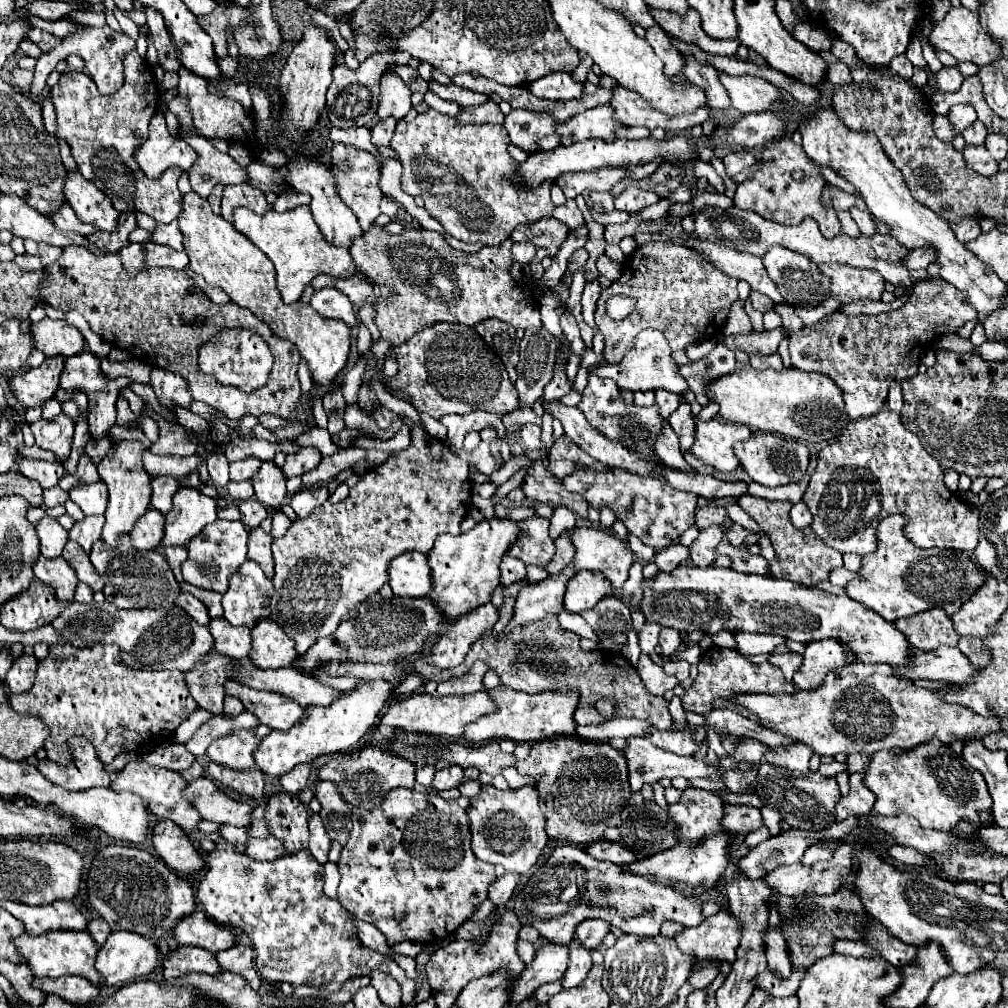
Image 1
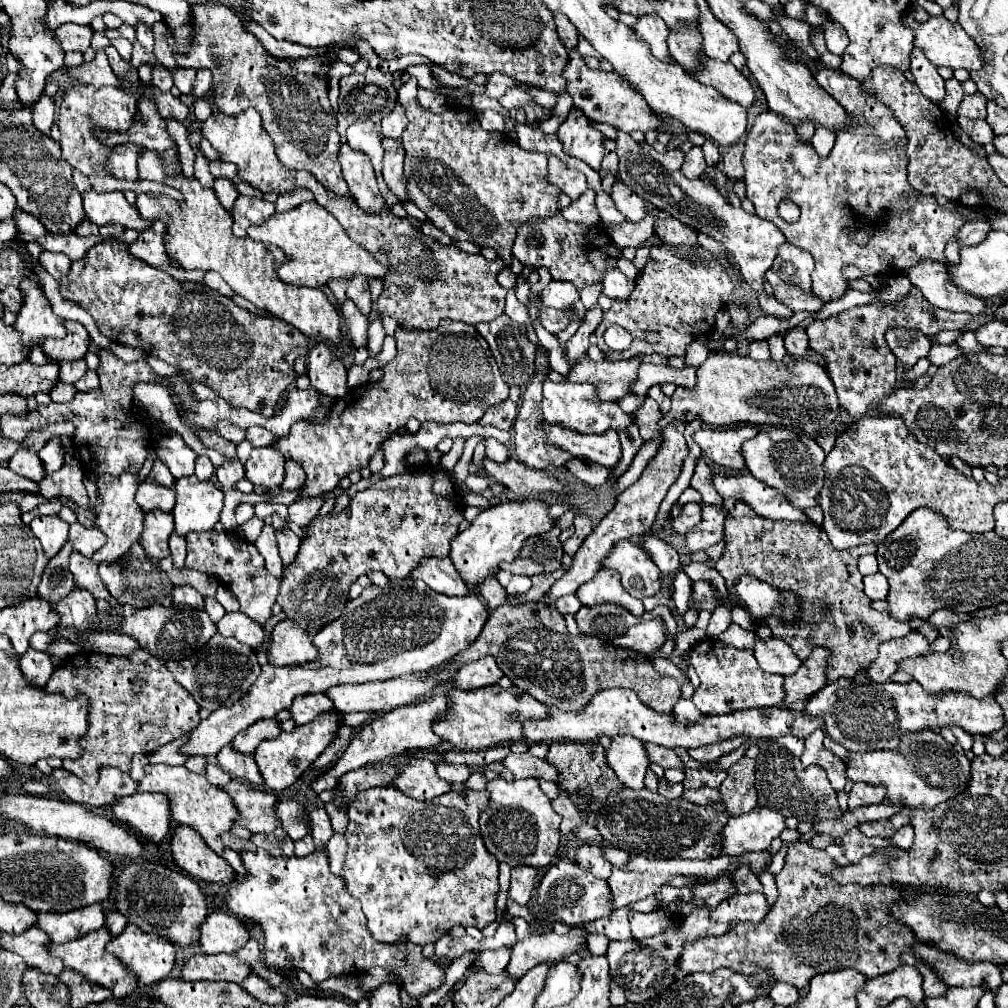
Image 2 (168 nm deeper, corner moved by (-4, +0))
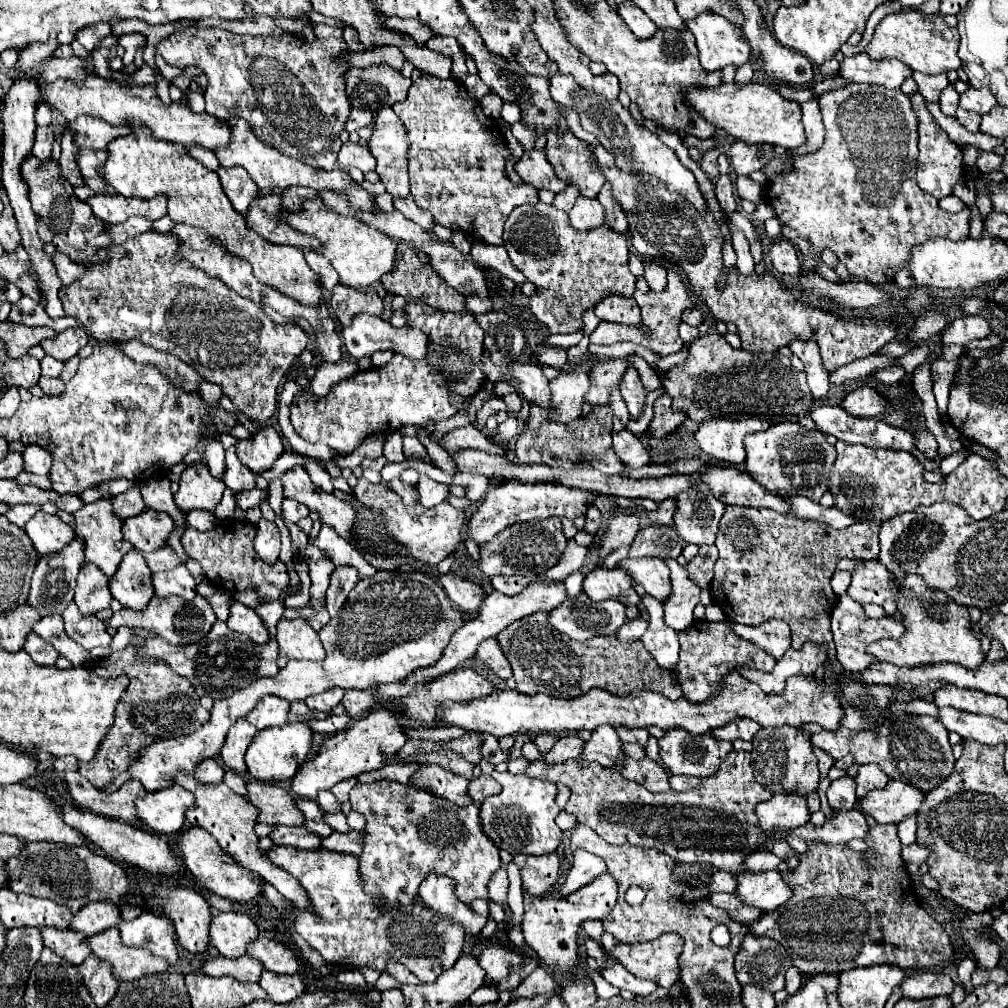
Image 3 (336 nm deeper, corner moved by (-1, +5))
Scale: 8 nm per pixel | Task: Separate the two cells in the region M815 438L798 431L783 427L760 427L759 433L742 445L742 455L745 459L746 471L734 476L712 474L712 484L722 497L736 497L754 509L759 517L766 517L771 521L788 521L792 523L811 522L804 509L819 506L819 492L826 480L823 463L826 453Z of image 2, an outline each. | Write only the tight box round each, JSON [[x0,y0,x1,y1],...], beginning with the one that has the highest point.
[[742,426,827,510],[712,471,812,523]]

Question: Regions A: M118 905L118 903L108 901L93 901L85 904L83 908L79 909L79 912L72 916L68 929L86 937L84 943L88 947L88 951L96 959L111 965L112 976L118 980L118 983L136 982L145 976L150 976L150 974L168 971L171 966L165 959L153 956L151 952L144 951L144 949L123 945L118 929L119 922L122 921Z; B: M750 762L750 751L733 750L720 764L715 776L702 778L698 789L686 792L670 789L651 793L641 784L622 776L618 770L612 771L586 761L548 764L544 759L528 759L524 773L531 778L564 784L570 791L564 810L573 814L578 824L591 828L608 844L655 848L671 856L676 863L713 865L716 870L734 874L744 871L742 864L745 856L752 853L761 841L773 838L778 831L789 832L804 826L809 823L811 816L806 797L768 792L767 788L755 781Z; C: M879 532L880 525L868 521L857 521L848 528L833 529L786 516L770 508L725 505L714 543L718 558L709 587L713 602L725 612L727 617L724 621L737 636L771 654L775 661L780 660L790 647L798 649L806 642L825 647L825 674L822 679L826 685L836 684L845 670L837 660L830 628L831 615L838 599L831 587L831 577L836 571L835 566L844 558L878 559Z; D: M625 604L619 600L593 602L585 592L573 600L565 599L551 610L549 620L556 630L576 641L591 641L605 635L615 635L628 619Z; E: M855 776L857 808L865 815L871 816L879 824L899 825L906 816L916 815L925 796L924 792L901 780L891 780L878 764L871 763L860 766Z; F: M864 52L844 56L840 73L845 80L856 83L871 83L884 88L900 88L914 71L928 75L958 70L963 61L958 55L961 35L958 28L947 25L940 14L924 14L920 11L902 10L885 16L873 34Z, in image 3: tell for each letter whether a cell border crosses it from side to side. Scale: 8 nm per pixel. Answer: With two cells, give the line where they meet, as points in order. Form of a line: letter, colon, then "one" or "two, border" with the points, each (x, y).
A: two, border (117, 927), (111, 926), (86, 937)
B: two, border (774, 795), (764, 801), (760, 801), (753, 810), (759, 831), (767, 838)
C: two, border (726, 618), (752, 626), (771, 618), (781, 619), (790, 631), (791, 646)
D: one
E: two, border (889, 779), (882, 787), (874, 787), (858, 800)
F: two, border (866, 50), (875, 59), (886, 57), (900, 59), (913, 71)

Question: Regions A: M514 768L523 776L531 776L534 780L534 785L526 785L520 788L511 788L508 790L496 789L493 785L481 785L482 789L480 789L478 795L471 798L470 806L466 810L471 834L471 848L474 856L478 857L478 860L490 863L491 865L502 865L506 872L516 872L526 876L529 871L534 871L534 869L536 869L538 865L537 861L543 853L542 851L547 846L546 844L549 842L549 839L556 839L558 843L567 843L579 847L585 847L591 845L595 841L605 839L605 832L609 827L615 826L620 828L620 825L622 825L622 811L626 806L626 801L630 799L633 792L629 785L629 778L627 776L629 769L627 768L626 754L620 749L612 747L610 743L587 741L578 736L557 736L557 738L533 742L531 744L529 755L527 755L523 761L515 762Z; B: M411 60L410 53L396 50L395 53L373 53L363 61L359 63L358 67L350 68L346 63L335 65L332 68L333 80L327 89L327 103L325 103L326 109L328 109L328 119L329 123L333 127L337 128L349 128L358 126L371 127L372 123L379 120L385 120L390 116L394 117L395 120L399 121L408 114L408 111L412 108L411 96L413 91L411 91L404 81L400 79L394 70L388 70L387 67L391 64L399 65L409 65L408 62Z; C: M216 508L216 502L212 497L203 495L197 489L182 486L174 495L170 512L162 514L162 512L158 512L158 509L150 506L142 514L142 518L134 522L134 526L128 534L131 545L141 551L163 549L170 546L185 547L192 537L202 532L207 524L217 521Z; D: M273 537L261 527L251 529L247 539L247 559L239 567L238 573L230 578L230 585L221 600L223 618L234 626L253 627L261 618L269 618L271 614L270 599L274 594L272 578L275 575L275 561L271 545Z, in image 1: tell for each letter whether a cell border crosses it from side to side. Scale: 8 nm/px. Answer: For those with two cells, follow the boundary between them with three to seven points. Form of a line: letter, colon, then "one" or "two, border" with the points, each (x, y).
A: two, border (534, 785), (538, 793), (539, 808), (545, 819), (544, 829), (549, 838)
B: two, border (387, 70), (380, 76), (378, 81), (377, 118)
C: two, border (165, 514), (163, 531), (160, 548)
D: two, border (247, 559), (253, 560), (271, 580)

